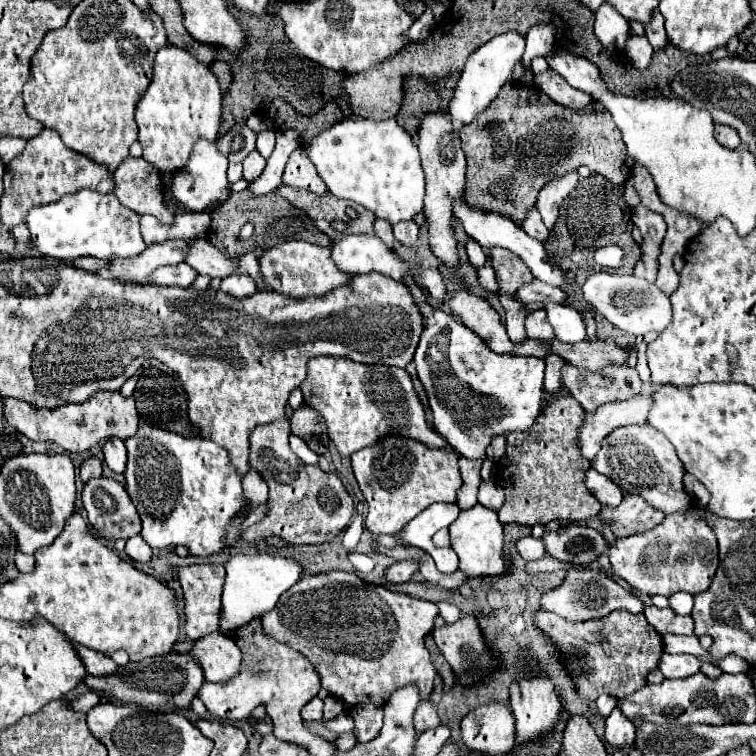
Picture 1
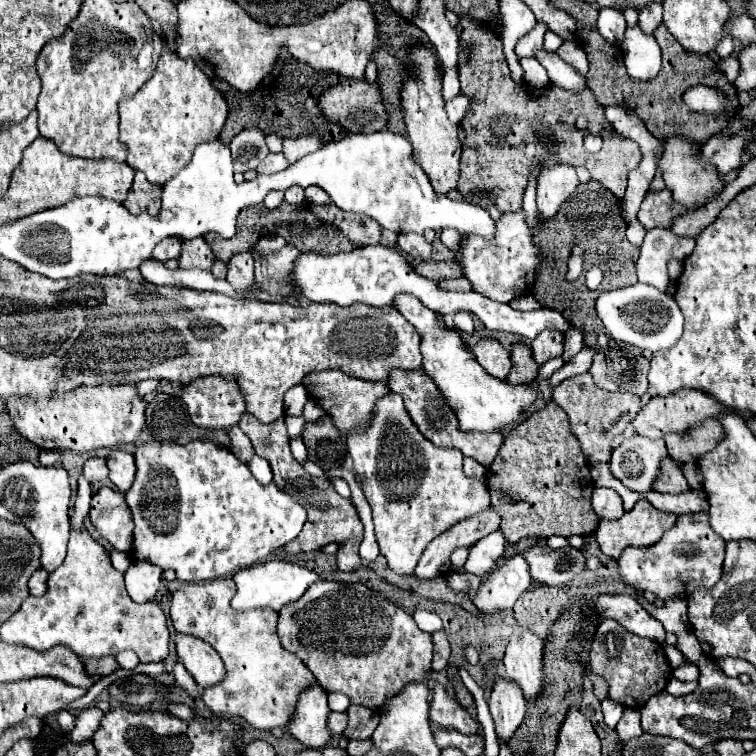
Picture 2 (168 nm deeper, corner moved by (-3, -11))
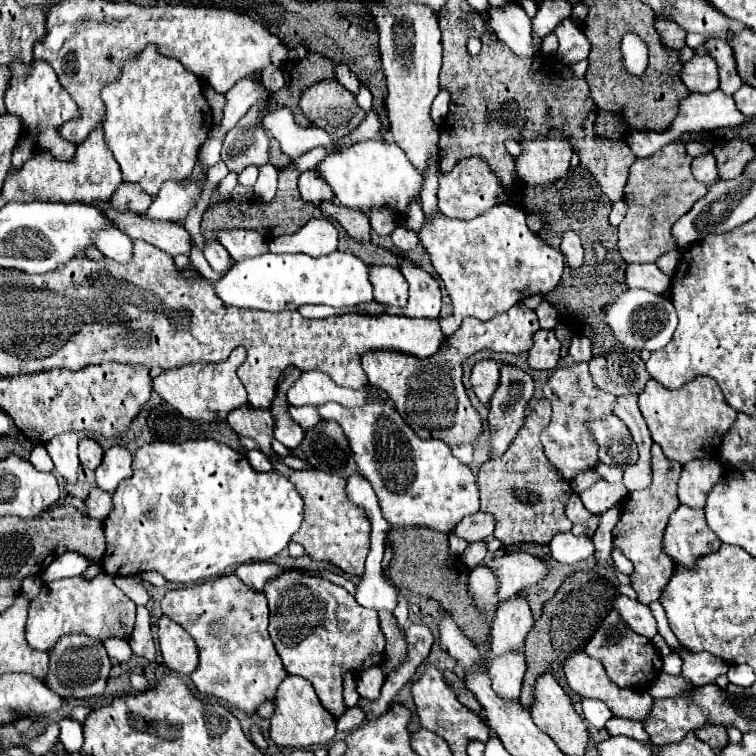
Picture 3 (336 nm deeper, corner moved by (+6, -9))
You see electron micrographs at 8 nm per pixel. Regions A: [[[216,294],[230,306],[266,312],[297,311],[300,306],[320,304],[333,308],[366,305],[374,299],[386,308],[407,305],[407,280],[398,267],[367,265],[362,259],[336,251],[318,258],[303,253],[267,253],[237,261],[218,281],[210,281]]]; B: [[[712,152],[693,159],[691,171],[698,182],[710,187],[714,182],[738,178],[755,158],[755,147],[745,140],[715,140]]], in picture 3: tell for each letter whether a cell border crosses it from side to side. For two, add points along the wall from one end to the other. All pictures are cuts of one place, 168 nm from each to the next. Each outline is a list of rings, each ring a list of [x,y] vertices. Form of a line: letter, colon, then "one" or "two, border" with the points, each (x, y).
A: two, border (368, 265), (367, 272), (374, 298)
B: two, border (712, 152), (716, 166), (718, 179)

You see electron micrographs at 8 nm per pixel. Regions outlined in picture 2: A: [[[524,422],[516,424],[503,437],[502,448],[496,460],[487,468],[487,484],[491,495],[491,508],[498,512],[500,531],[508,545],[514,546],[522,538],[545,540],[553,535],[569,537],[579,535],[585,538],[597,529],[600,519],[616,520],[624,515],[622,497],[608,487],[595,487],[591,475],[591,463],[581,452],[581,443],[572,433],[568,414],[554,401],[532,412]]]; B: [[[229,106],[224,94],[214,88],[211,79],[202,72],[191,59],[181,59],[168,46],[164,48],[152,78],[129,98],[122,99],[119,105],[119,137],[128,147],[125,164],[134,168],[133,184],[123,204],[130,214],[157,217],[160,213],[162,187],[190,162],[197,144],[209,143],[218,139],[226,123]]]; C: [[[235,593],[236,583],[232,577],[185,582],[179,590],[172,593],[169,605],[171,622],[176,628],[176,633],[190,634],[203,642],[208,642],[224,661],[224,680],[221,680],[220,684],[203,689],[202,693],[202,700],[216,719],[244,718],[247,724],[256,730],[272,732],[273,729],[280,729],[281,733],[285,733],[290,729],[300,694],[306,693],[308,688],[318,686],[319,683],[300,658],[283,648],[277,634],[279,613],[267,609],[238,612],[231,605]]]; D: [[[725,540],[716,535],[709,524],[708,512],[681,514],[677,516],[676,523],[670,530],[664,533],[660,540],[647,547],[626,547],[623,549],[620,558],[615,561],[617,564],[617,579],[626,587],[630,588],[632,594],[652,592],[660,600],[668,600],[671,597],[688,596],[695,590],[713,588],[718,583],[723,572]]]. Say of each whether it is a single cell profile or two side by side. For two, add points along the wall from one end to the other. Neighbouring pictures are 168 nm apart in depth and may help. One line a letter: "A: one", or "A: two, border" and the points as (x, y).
A: two, border (594, 486), (590, 494), (590, 505), (600, 518)
B: two, border (135, 171), (140, 170), (149, 181), (161, 187)
C: one
D: one

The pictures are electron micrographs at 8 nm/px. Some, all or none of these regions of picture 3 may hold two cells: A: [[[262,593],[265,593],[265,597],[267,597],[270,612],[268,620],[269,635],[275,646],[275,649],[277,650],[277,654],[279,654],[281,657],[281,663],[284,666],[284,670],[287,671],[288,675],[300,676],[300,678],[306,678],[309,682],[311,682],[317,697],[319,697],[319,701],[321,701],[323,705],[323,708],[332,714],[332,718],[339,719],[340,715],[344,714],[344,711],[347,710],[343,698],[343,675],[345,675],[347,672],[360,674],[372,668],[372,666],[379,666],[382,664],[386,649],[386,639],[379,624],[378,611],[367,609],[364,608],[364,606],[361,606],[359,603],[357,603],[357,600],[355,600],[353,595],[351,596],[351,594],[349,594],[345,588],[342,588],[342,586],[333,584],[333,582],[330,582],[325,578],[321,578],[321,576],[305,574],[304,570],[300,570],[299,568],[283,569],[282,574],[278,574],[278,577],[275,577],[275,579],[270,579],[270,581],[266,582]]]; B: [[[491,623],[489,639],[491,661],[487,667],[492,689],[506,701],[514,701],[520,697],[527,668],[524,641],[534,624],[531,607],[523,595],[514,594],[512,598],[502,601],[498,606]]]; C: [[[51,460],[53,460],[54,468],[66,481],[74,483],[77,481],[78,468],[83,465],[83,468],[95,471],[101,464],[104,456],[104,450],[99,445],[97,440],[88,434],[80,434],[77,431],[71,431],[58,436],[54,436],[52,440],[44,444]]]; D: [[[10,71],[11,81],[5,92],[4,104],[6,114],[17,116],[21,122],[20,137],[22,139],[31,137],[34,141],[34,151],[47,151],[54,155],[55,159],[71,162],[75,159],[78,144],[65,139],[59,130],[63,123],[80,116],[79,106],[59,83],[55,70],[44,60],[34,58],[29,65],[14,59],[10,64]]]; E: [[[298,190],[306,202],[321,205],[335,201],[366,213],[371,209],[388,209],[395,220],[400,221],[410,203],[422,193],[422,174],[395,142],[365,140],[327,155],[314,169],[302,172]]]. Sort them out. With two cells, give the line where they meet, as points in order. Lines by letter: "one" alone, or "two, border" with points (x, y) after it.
A: one
B: two, border (523, 649), (514, 649), (511, 652), (505, 652), (500, 656), (491, 658)
C: two, border (81, 434), (77, 442), (77, 454), (80, 464)
D: one
E: two, border (313, 169), (331, 189), (334, 200)

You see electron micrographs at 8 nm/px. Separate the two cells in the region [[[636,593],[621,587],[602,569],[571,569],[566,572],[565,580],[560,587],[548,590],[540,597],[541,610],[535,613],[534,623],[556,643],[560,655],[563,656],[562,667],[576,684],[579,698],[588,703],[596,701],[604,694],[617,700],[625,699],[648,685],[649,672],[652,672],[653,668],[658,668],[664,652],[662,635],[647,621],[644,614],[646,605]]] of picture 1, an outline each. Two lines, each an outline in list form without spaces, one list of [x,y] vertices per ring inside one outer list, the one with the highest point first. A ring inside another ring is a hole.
[[[602,569],[569,570],[560,587],[545,592],[540,597],[540,608],[556,613],[568,621],[587,621],[602,619],[615,610],[624,610],[633,615],[644,614],[645,603],[639,599],[636,591],[627,591],[609,577]]]
[[[539,610],[534,623],[556,643],[563,656],[562,667],[576,684],[579,698],[588,703],[604,694],[617,700],[625,699],[644,688],[648,685],[649,672],[658,668],[664,652],[662,635],[649,624],[645,614],[615,610],[602,619],[568,621],[556,613]]]

